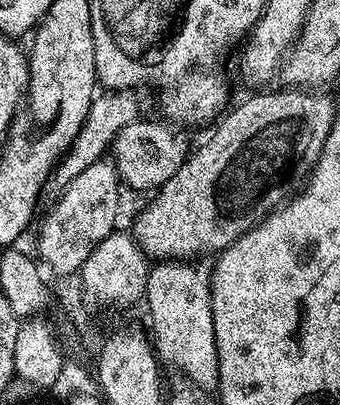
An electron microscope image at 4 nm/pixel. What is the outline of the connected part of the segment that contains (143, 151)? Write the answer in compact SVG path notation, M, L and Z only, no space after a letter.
M140 118L131 121L129 125L119 129L117 136L112 140L111 157L117 173L120 176L120 183L127 189L134 188L137 192L152 193L161 188L191 151L191 144L185 141L185 136L180 127L166 122L164 119L146 120Z

